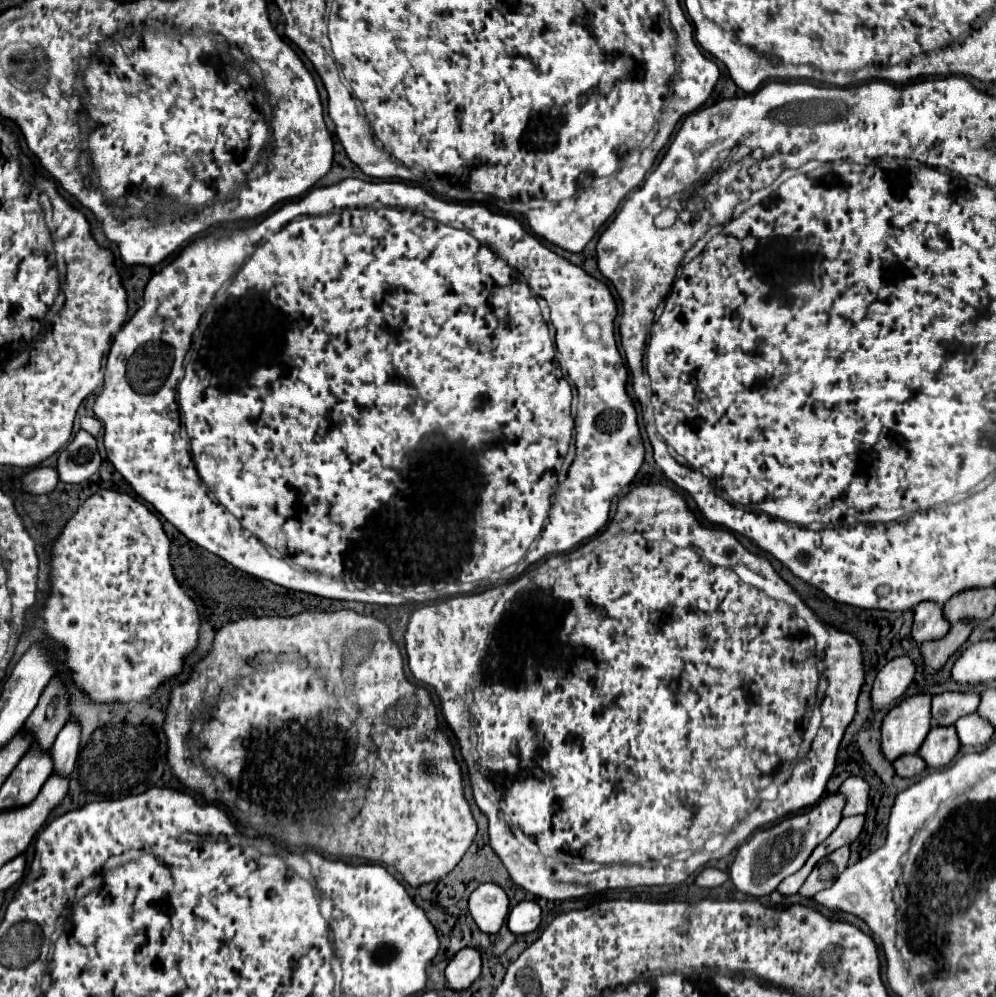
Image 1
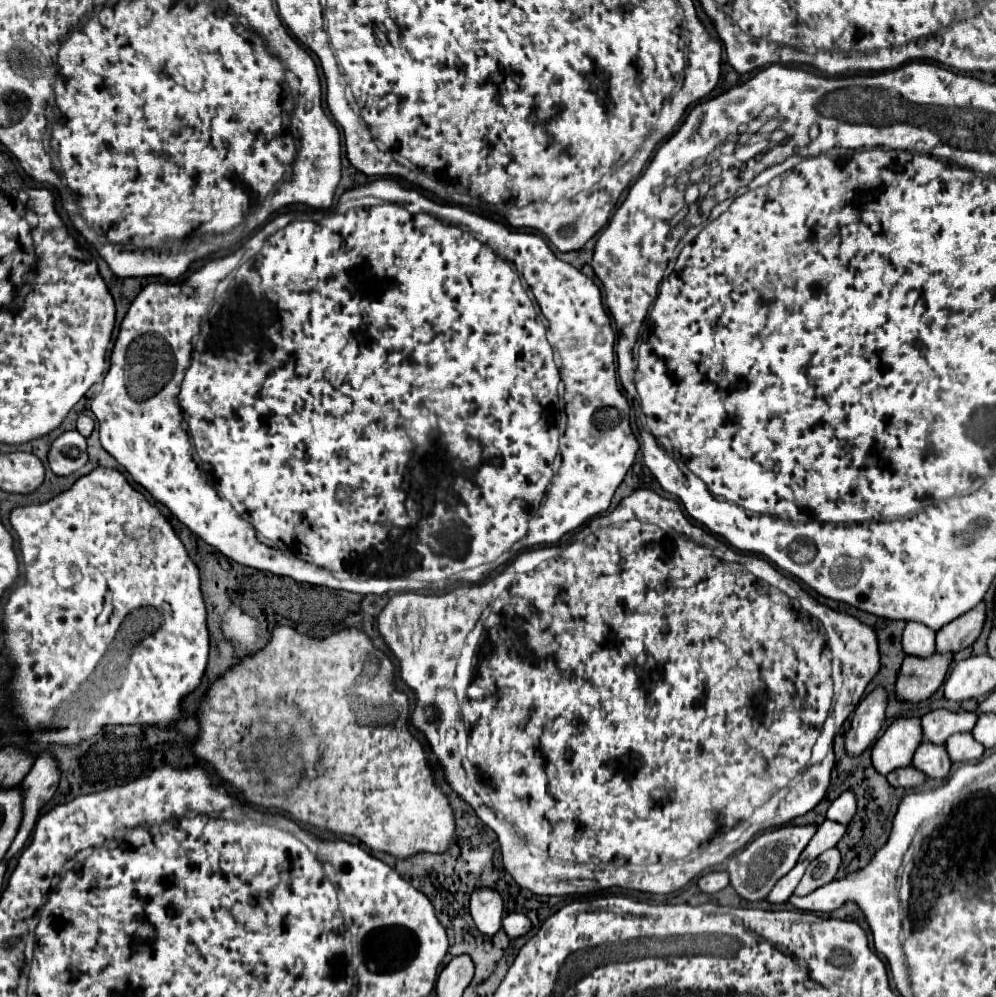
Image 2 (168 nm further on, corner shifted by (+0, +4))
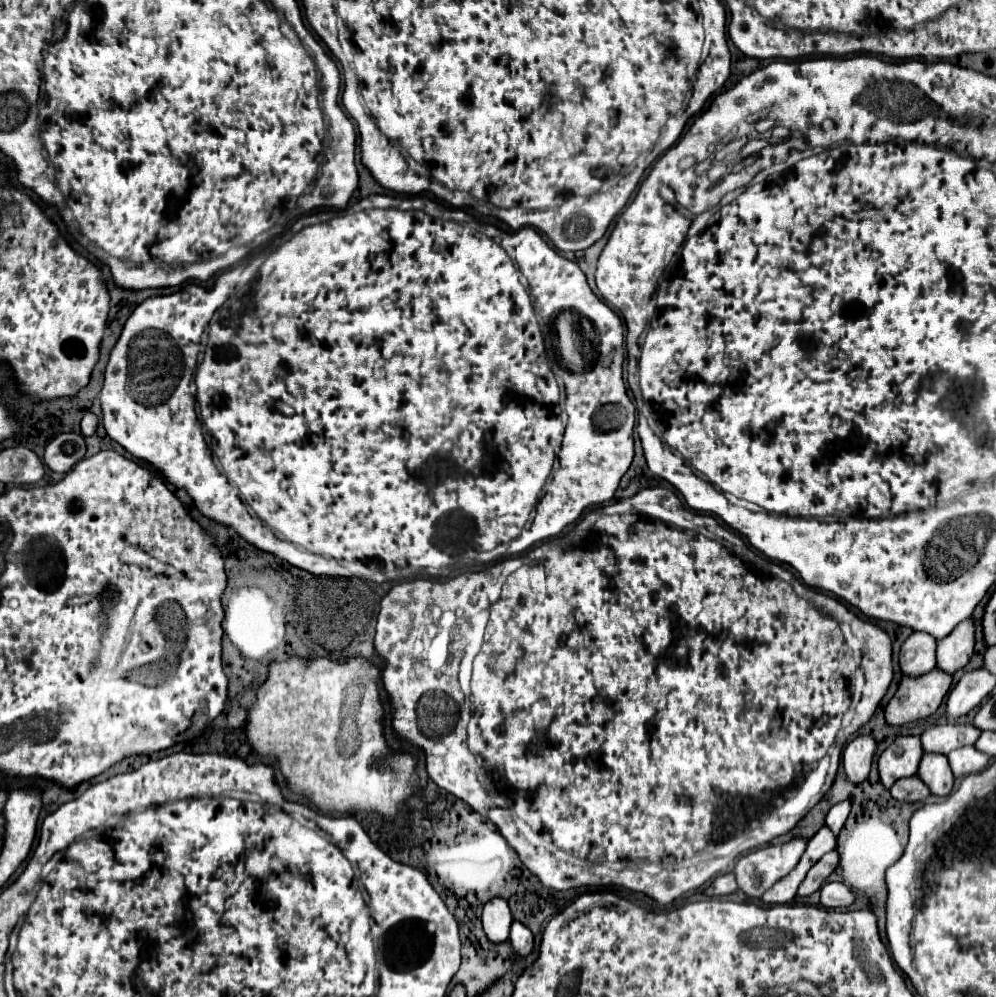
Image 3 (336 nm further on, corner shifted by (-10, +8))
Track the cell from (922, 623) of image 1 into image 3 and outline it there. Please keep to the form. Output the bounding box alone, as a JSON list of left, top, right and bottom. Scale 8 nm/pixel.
[900,631,936,675]

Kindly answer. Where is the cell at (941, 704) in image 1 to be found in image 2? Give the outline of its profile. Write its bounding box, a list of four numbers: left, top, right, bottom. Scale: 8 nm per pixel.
[922,709,976,745]

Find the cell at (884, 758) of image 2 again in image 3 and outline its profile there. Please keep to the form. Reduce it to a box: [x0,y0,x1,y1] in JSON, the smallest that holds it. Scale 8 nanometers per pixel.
[878,735,924,789]

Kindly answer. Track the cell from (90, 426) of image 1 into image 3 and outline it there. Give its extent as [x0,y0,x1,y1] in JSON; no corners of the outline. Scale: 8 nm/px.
[82,411,98,437]

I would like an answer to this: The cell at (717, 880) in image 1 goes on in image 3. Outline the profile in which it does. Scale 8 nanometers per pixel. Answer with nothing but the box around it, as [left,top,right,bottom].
[706,873,736,897]

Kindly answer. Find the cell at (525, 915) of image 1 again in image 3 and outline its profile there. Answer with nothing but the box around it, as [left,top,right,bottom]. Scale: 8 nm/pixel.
[510,921,534,957]

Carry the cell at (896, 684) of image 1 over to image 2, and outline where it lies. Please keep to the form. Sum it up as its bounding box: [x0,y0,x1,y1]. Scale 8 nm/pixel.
[844,689,886,757]

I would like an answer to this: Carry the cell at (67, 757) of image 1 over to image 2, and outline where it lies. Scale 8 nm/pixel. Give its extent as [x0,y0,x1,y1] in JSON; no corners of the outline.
[4,753,60,863]

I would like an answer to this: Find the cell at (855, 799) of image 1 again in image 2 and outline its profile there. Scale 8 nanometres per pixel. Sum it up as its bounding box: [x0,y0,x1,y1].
[826,791,856,823]

